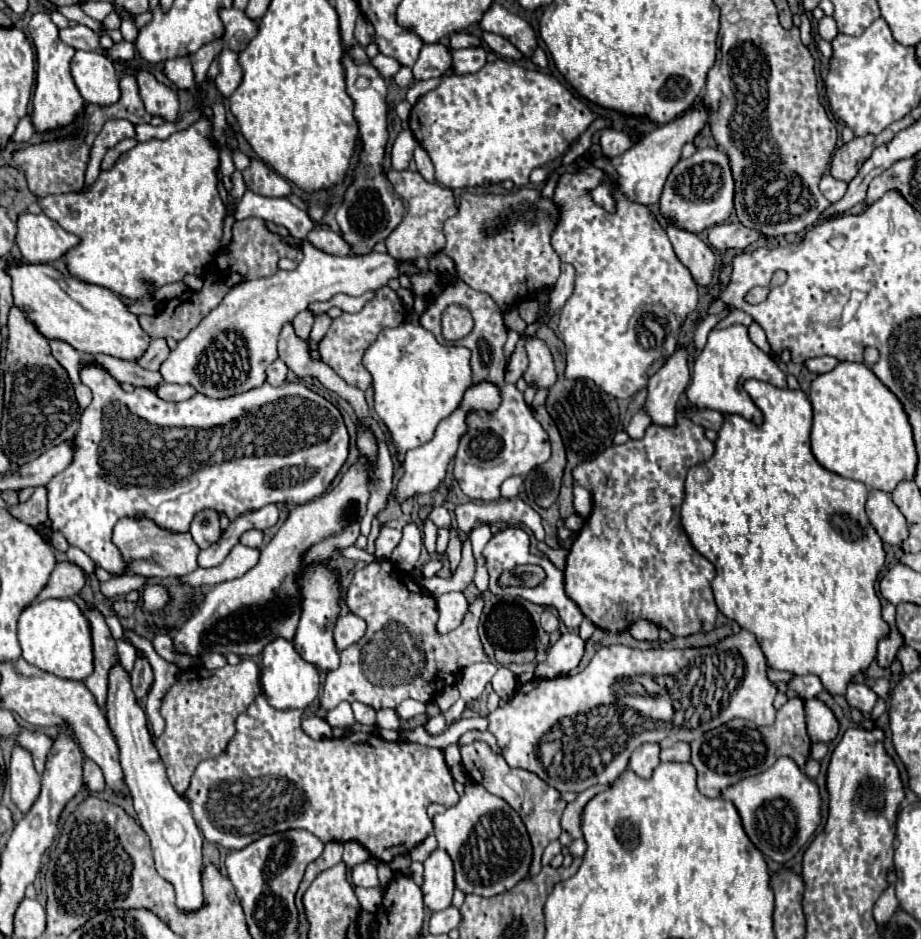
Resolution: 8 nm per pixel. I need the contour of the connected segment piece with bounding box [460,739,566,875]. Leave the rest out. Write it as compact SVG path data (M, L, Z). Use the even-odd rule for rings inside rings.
M476 739L476 741L460 747L460 753L462 753L462 763L464 763L466 773L476 783L480 783L484 789L488 789L492 795L498 795L506 803L510 803L518 811L518 815L522 817L522 821L528 829L530 841L534 845L534 859L532 859L532 865L530 865L530 875L536 875L542 869L540 859L542 859L546 845L550 841L558 839L558 835L560 835L560 817L562 817L562 811L566 807L566 801L560 797L560 793L554 787L544 783L538 775L524 771L524 769L512 769L504 761L504 757L496 755L490 749L490 745L482 739Z

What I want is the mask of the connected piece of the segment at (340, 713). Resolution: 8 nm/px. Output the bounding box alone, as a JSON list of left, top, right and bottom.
[326,701,354,729]

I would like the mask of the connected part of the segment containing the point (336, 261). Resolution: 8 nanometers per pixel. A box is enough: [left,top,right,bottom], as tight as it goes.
[160,243,424,399]

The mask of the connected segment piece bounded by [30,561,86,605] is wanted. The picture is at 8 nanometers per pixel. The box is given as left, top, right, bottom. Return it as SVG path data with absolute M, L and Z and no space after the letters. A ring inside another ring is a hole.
M58 561L48 583L30 605L42 603L50 597L74 597L82 591L84 585L86 585L86 571L80 565L72 561Z

